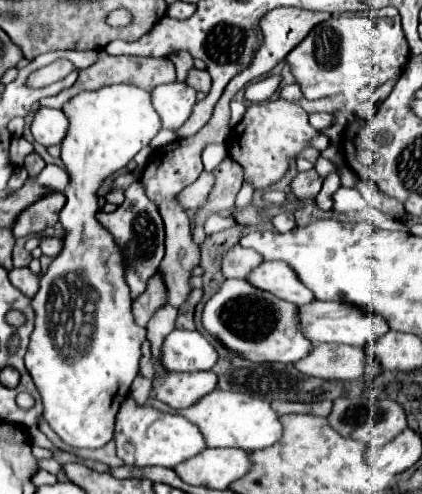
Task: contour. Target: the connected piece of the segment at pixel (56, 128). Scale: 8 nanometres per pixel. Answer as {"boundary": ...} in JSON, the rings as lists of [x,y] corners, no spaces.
{"boundary":[[[41,107],[31,123],[31,135],[37,143],[49,147],[59,145],[65,137],[65,131],[69,127],[69,121],[65,119],[65,113],[61,109],[49,109]]]}

